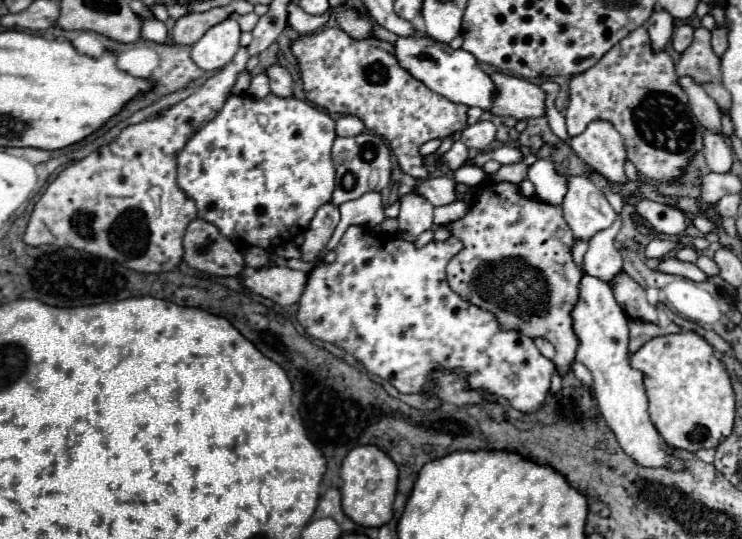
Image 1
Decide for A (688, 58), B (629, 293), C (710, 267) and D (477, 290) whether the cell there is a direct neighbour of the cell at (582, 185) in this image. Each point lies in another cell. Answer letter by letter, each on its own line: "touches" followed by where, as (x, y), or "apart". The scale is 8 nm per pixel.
A: apart
B: apart
C: apart
D: touches (567, 222)

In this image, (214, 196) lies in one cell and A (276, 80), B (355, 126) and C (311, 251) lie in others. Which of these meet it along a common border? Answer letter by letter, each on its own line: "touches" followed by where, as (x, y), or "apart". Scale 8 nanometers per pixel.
A: touches (280, 95)
B: touches (335, 127)
C: touches (315, 214)

